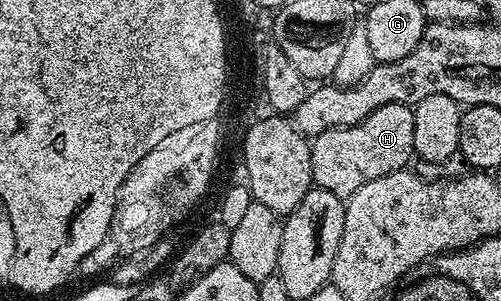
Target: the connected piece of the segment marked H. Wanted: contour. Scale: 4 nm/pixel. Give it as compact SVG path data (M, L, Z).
M400 103L376 107L368 119L352 127L336 127L324 131L310 141L313 184L324 191L332 191L332 195L348 199L356 195L364 183L372 183L372 179L384 179L384 175L403 172L416 157L415 135L413 108Z

